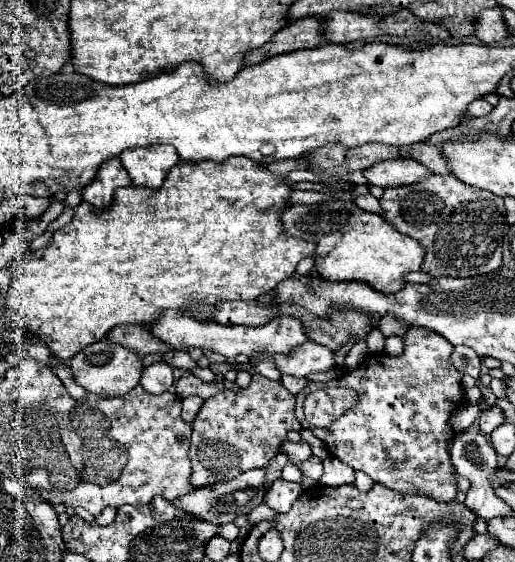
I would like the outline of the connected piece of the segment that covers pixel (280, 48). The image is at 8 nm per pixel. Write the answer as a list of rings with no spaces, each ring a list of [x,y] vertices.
[[[305,17],[303,21],[293,21],[285,25],[265,47],[253,49],[245,55],[245,65],[255,65],[275,55],[299,51],[299,49],[315,49],[323,45],[321,23],[317,17]]]

